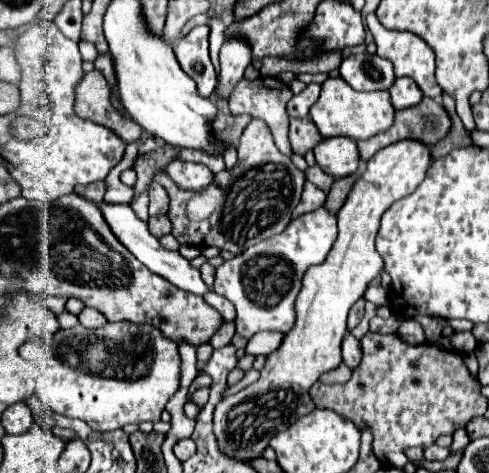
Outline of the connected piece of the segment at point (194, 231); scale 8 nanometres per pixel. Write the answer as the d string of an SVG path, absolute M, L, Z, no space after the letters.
M254 118L242 132L240 136L240 144L238 144L238 164L234 170L222 170L214 176L214 182L208 186L212 188L212 196L216 198L216 210L210 218L194 222L190 218L186 218L186 202L192 198L192 192L178 188L170 178L166 178L166 174L156 174L154 180L158 184L162 184L170 196L170 212L168 218L172 222L172 234L180 244L190 244L196 248L206 248L206 246L218 246L222 250L228 250L232 254L242 254L246 248L250 248L252 244L266 240L270 236L280 234L282 230L286 230L286 226L290 224L292 218L292 210L296 208L300 194L302 194L302 186L304 186L304 172L300 172L288 156L282 156L282 152L276 148L270 128L266 126L264 120Z

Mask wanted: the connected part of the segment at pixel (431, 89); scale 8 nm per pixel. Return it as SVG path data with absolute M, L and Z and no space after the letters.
M368 14L366 16L366 24L368 24L368 28L370 28L372 36L374 36L376 46L378 46L376 54L380 58L386 58L386 60L390 60L394 64L396 76L410 76L418 84L418 88L426 96L430 96L430 98L442 96L442 88L438 88L438 82L434 78L434 68L436 68L436 64L434 64L434 52L430 50L430 46L422 38L414 36L412 32L394 32L394 30L382 28L382 24L378 24L376 14Z

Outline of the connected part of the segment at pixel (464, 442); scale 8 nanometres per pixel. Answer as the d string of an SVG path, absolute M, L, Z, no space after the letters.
M460 428L458 432L454 432L454 442L452 442L452 446L450 446L450 454L456 454L458 450L464 450L466 446L468 446L468 438L466 438L466 430L464 428Z

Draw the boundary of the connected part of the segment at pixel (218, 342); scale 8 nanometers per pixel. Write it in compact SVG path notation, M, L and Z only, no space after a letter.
M226 322L226 324L222 324L222 328L220 328L220 330L216 332L216 336L210 340L212 348L224 348L224 346L228 346L230 340L232 340L232 336L234 336L234 332L236 332L234 322Z

